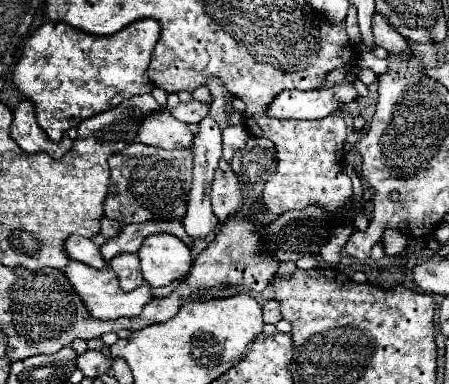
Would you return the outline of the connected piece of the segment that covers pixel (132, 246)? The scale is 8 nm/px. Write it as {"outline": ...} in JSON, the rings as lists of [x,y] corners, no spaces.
{"outline":[[[150,220],[150,222],[140,222],[140,224],[122,224],[120,232],[114,238],[108,238],[106,244],[100,246],[100,254],[106,260],[106,264],[110,264],[110,260],[118,254],[124,252],[138,252],[142,240],[150,234],[158,234],[158,232],[168,232],[178,236],[182,242],[186,242],[188,246],[192,246],[190,238],[186,236],[182,222],[180,220]]]}

